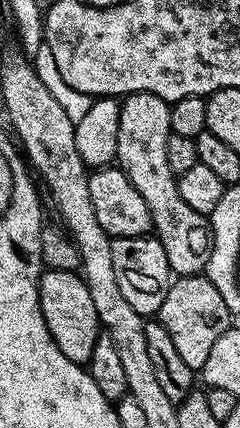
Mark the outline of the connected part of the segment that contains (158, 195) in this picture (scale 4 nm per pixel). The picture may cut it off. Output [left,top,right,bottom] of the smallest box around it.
[116,93,212,276]

